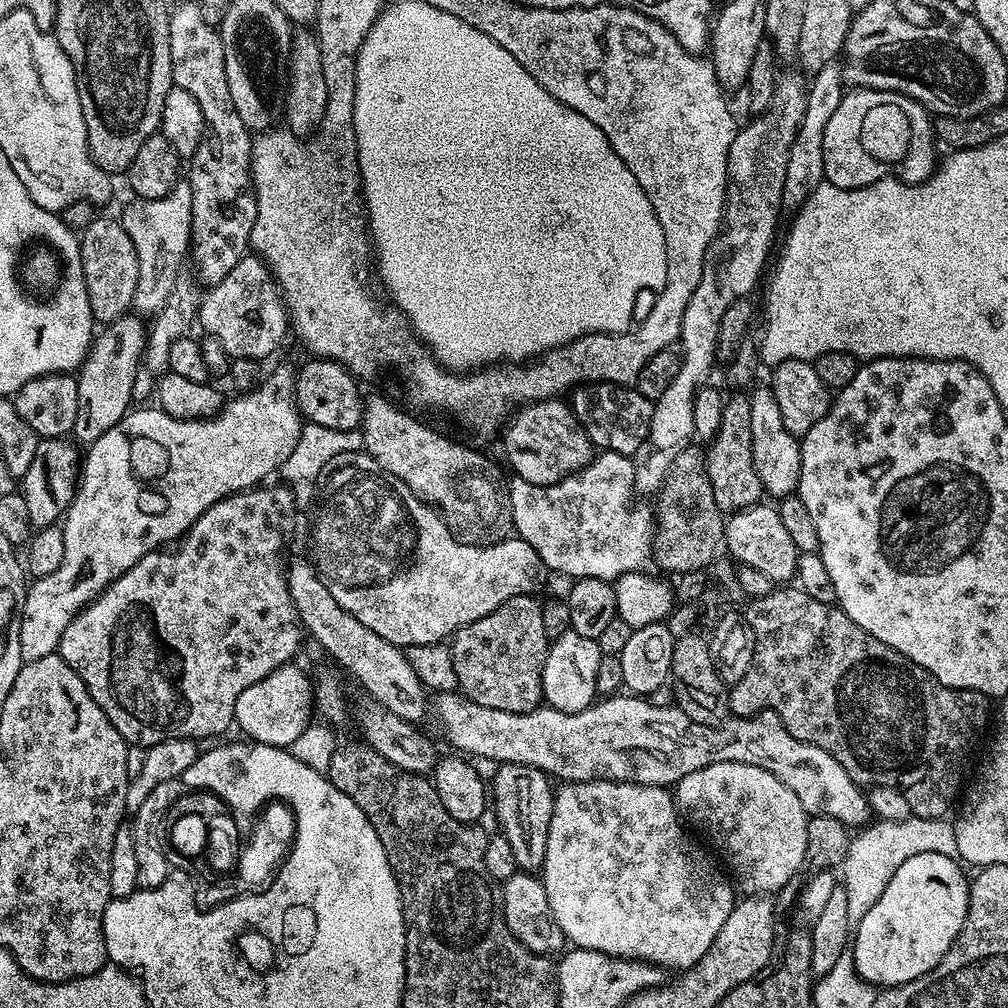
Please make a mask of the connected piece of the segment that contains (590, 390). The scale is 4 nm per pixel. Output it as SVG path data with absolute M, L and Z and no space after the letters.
M583 383L571 389L571 396L571 410L597 449L608 454L617 452L626 458L632 458L647 442L653 401L647 400L635 387Z

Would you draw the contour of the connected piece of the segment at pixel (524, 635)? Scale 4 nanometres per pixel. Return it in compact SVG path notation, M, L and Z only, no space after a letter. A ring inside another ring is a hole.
M532 594L510 598L490 614L457 628L451 637L450 651L459 691L469 700L478 702L478 706L507 712L532 712L541 707L544 699L542 670L546 666L550 635L544 625L544 612L536 598Z

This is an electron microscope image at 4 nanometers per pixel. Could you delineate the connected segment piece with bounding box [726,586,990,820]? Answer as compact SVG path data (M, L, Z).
M776 586L773 587L773 590L770 594L766 594L765 596L757 596L755 598L749 599L747 601L748 609L743 609L742 615L745 620L748 621L748 625L750 626L750 630L754 630L754 638L756 639L756 645L754 646L754 658L752 659L752 665L750 666L750 670L744 675L742 679L737 684L731 685L730 691L726 696L726 704L730 710L732 716L756 716L757 714L763 713L760 712L763 708L769 708L770 711L773 712L774 715L780 716L776 717L779 720L779 723L783 725L783 727L787 728L790 734L794 734L794 738L798 738L802 742L810 742L814 746L818 746L822 750L826 750L826 754L830 754L837 760L837 762L843 766L848 773L850 774L850 778L856 781L857 784L861 786L875 786L877 788L893 788L894 790L898 790L898 794L902 794L902 798L906 798L906 802L910 802L910 810L912 811L912 815L921 816L922 818L934 818L935 820L939 820L941 818L947 817L949 814L948 807L952 804L952 799L956 796L956 791L960 788L960 779L964 776L964 763L968 760L968 755L972 752L972 743L976 740L976 735L980 732L980 727L984 724L984 719L989 719L990 716L990 708L988 712L988 704L990 704L989 697L983 696L980 692L975 692L974 690L970 690L969 688L951 688L950 686L946 686L942 682L938 682L938 678L934 678L934 674L930 674L926 671L922 666L918 666L918 662L914 662L910 658L906 658L903 656L901 652L898 650L894 650L890 646L886 646L886 642L878 642L878 638L874 638L871 636L866 630L862 630L859 626L854 623L849 616L846 615L838 607L836 604L823 604L822 602L818 602L818 598L810 598L810 594L806 594L799 588L799 586Z

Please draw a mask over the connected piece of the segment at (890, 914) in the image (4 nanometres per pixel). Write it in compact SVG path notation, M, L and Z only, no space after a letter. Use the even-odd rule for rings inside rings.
M937 852L914 854L898 866L882 898L854 928L850 955L863 980L873 986L905 984L942 962L966 922L970 880L963 870L959 859Z

